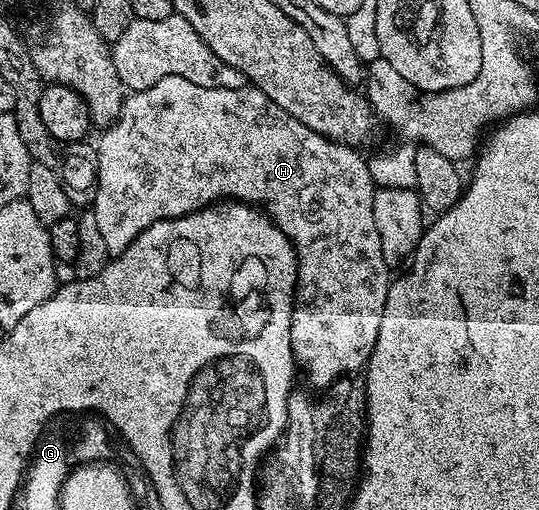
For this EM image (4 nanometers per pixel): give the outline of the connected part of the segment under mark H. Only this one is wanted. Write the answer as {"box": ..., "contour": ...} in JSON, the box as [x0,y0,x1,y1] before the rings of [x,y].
{"box":[92,77,392,388],"contour":[[[164,77],[164,81],[156,81],[143,91],[127,94],[126,104],[122,107],[120,117],[110,127],[101,132],[96,142],[98,153],[98,188],[92,204],[92,214],[96,217],[96,225],[104,237],[104,245],[108,245],[108,253],[117,257],[148,225],[165,219],[175,219],[208,207],[212,203],[237,201],[251,205],[260,205],[261,210],[279,229],[290,238],[294,252],[298,258],[298,284],[294,290],[294,312],[292,313],[292,353],[299,372],[306,374],[306,379],[314,387],[333,388],[333,383],[341,375],[349,371],[361,372],[372,357],[376,336],[380,334],[380,317],[384,317],[384,301],[388,301],[388,289],[392,282],[391,264],[384,261],[384,253],[380,249],[380,233],[376,233],[376,217],[372,217],[372,201],[376,190],[372,177],[369,176],[367,160],[361,150],[345,147],[326,136],[310,131],[296,117],[292,117],[280,105],[273,103],[263,91],[253,85],[240,89],[204,89],[204,85],[192,85],[192,81],[184,81],[184,77]]]}

